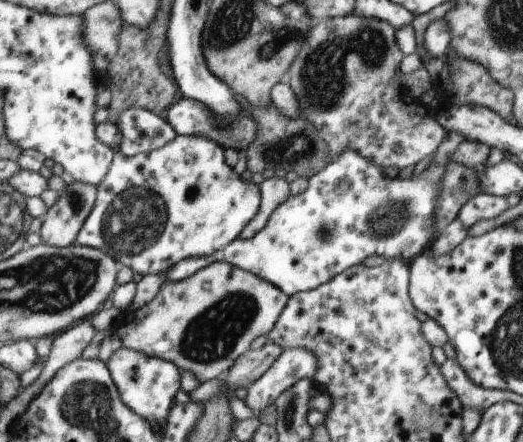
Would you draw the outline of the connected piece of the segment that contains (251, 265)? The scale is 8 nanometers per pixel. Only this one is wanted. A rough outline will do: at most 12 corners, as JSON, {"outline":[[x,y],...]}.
{"outline":[[352,149],[260,233],[166,277],[224,261],[287,296],[374,255],[409,264],[435,238],[446,166],[389,178]]}

